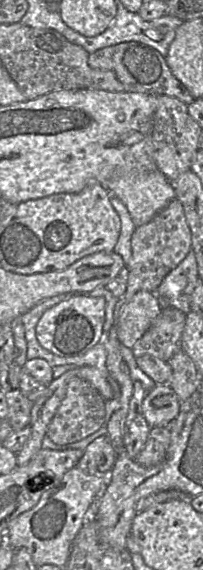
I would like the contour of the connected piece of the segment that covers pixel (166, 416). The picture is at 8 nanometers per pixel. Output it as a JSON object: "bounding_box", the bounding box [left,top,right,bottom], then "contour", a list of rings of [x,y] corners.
{"bounding_box":[142,384,181,427],"contour":[[[156,384],[144,398],[142,416],[151,427],[165,427],[180,413],[181,402],[170,385]]]}

